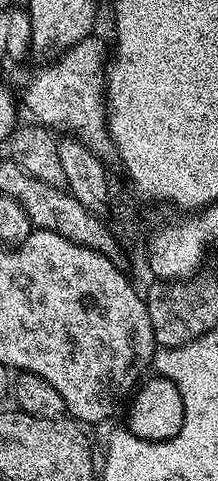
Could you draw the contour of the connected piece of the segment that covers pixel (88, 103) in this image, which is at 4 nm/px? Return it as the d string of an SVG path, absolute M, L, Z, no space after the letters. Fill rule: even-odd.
M98 35L86 36L81 42L77 42L72 48L67 49L58 57L56 64L47 64L31 81L27 84L21 100L27 103L27 108L32 112L34 119L38 123L52 129L60 130L64 133L76 136L82 144L94 150L96 156L107 158L113 152L113 136L107 133L109 125L109 96L103 93L107 88L107 76L103 73L103 63L107 60L107 44L103 40L98 40Z

